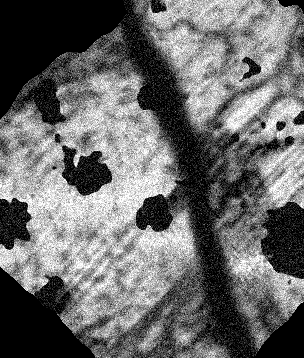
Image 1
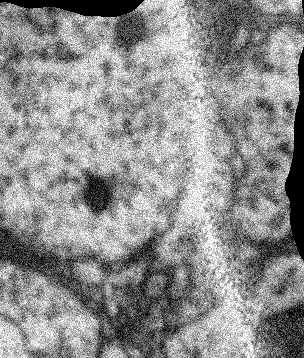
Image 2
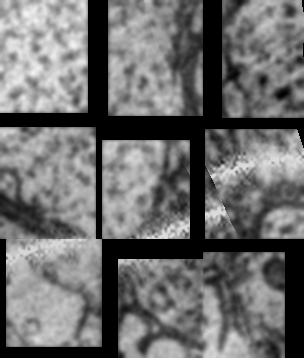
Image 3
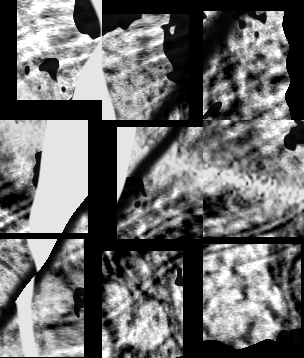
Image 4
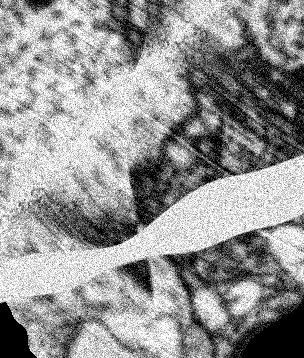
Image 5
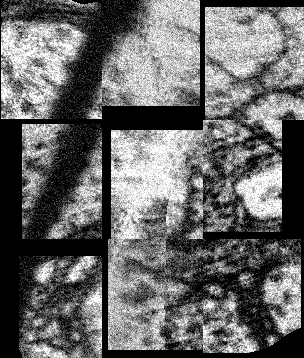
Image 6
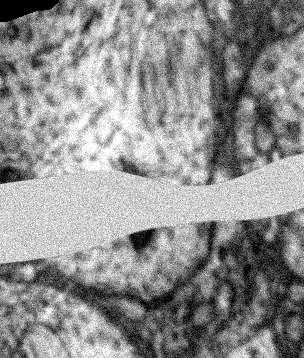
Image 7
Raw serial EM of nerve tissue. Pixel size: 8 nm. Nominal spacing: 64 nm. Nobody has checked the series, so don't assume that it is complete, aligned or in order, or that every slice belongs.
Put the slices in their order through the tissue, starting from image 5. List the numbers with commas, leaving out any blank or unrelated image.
5, 6, 3, 4, 7, 2, 1

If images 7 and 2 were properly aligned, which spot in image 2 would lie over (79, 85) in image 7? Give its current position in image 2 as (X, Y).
(48, 107)

